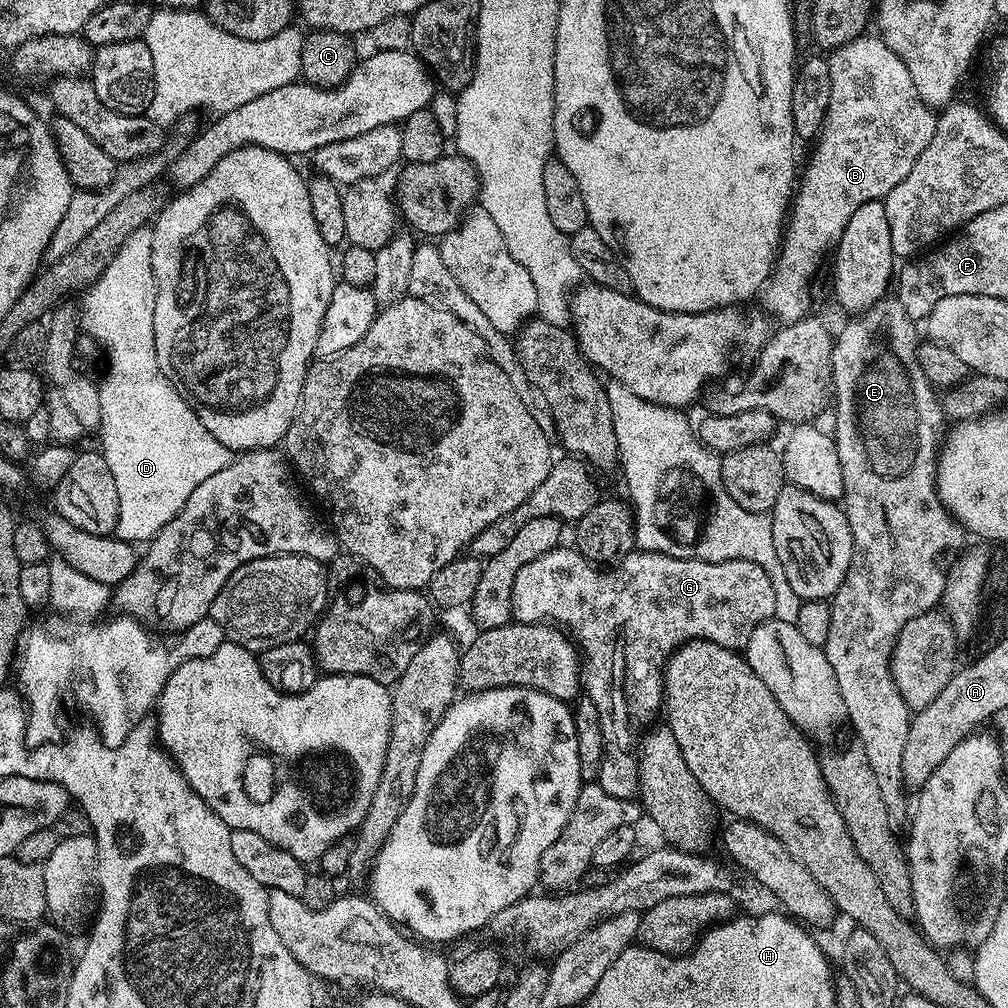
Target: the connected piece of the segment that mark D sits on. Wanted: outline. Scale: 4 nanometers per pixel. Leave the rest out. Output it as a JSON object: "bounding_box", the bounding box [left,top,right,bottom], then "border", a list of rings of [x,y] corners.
{"bounding_box":[82,226,234,542],"border":[[[145,226],[134,230],[130,238],[127,238],[126,242],[122,243],[121,249],[114,255],[113,261],[106,266],[105,272],[91,284],[91,287],[83,293],[82,297],[84,297],[82,320],[85,325],[88,323],[88,328],[86,328],[87,335],[94,337],[98,341],[103,355],[106,357],[106,368],[108,364],[108,373],[105,374],[104,380],[101,379],[99,381],[101,424],[98,429],[98,436],[100,436],[100,445],[98,445],[98,448],[106,458],[106,466],[110,466],[110,474],[114,474],[114,486],[118,486],[118,522],[116,523],[114,535],[117,540],[126,540],[129,542],[141,542],[140,540],[144,540],[143,542],[151,542],[184,509],[186,506],[186,498],[190,498],[190,494],[194,494],[194,490],[198,490],[198,486],[202,486],[202,482],[206,482],[206,478],[210,478],[210,474],[218,474],[218,470],[226,467],[234,458],[234,453],[231,448],[222,446],[222,442],[218,442],[218,438],[214,438],[214,434],[210,434],[210,430],[206,430],[206,426],[202,426],[198,414],[182,395],[181,389],[177,388],[172,381],[164,377],[162,370],[158,366],[158,358],[154,350],[156,279],[154,278],[154,270],[152,269],[151,227]]]}

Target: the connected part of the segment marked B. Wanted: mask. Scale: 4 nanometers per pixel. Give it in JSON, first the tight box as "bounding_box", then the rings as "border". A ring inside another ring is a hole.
{"bounding_box":[758,34,937,326],"border":[[[865,34],[840,48],[833,48],[827,61],[830,66],[828,116],[815,145],[816,150],[808,165],[805,168],[803,165],[772,274],[758,296],[758,300],[764,303],[763,311],[769,317],[777,316],[784,326],[798,322],[813,311],[812,275],[816,272],[816,259],[820,252],[827,248],[828,251],[835,249],[842,238],[842,230],[846,230],[846,222],[850,222],[858,206],[883,200],[894,186],[898,186],[898,182],[902,182],[902,178],[910,174],[910,170],[914,170],[914,162],[918,162],[922,150],[930,146],[930,138],[934,138],[936,129],[937,113],[922,100],[922,94],[918,94],[918,86],[914,86],[914,78],[910,78],[906,62],[902,62],[902,58],[898,58],[898,54],[894,54],[879,35]]]}

